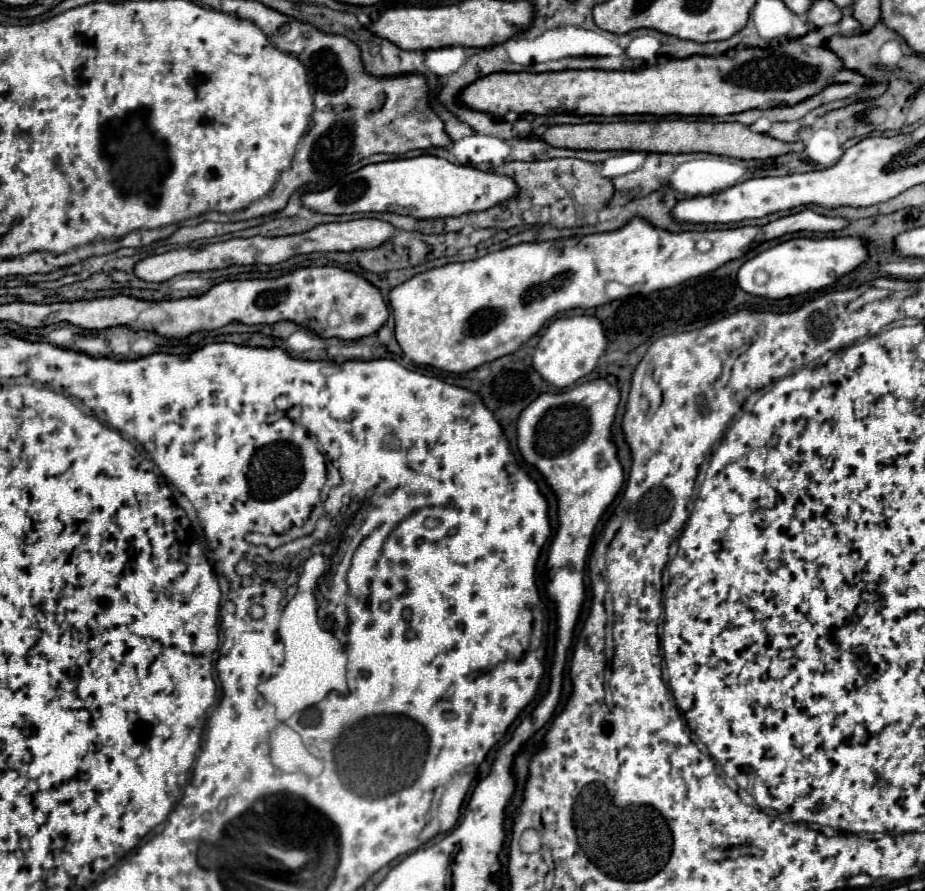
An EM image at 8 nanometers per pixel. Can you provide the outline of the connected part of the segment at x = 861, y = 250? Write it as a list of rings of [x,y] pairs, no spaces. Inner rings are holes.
[[[797,237],[783,241],[753,259],[745,261],[737,273],[737,285],[755,297],[767,297],[767,299],[783,299],[783,297],[795,297],[803,295],[807,291],[819,291],[829,285],[833,285],[839,277],[851,273],[855,267],[859,267],[867,259],[865,243],[857,237],[845,239],[845,237],[825,237],[825,239],[807,239]]]

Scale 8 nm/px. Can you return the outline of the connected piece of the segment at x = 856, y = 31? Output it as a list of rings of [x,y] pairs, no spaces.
[[[843,17],[841,23],[839,23],[839,29],[843,35],[861,35],[863,33],[863,27],[861,23],[855,19],[855,17]]]

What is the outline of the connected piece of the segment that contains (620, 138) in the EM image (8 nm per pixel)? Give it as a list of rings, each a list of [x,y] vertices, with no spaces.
[[[619,121],[619,123],[583,123],[553,125],[545,131],[545,141],[553,147],[591,149],[591,151],[647,151],[647,153],[713,153],[735,159],[771,159],[803,151],[803,143],[785,143],[765,133],[753,133],[743,123],[709,123],[709,121]]]

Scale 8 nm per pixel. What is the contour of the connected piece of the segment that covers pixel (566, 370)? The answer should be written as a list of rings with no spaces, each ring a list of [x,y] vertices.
[[[579,315],[579,317],[563,317],[563,319],[555,319],[543,333],[541,341],[535,347],[535,355],[533,355],[533,369],[551,385],[563,389],[573,385],[575,381],[579,381],[581,377],[589,375],[595,365],[597,359],[603,355],[607,347],[607,339],[603,333],[603,327],[599,323],[597,317],[589,317],[589,315]]]

